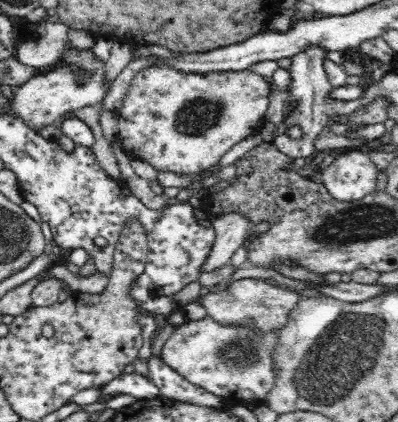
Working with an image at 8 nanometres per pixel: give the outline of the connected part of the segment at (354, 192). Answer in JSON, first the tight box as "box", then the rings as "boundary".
{"box":[315,149,377,200],"boundary":[[[364,149],[346,151],[324,169],[317,169],[315,179],[324,184],[335,200],[365,198],[375,190],[377,170]]]}

